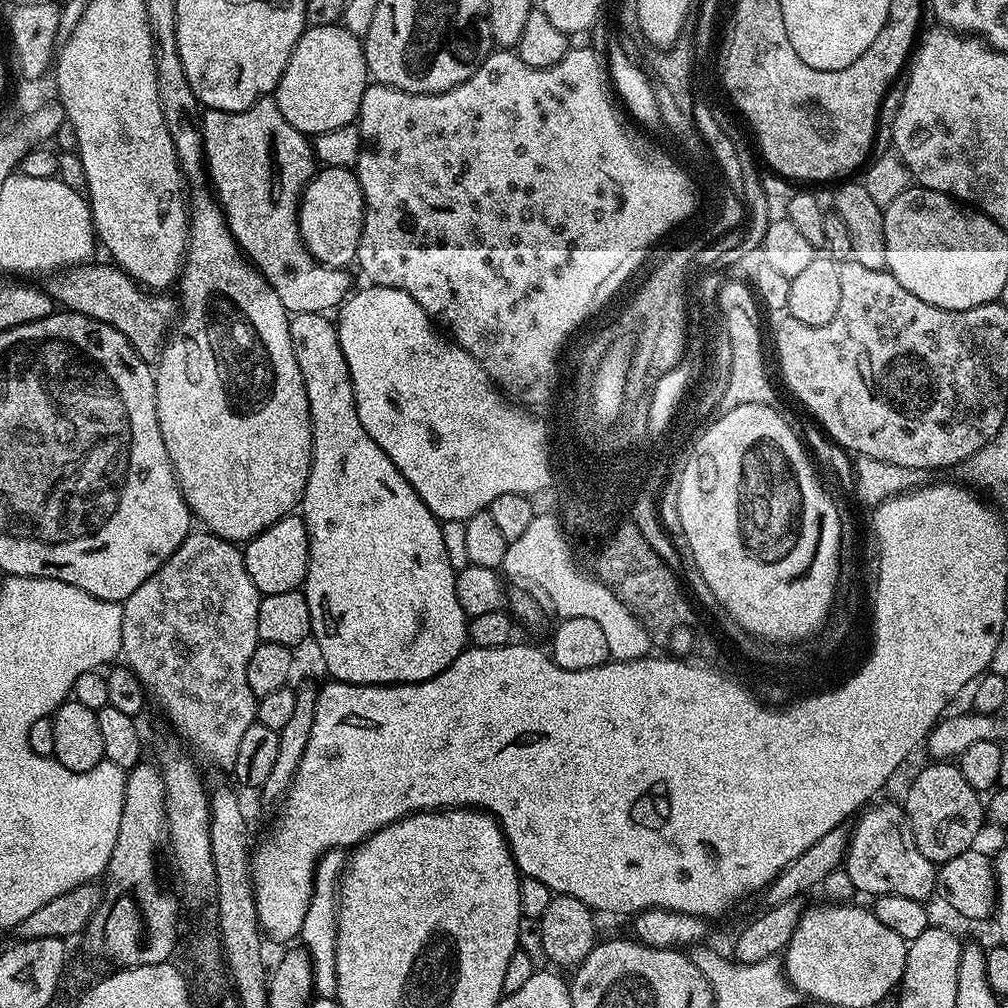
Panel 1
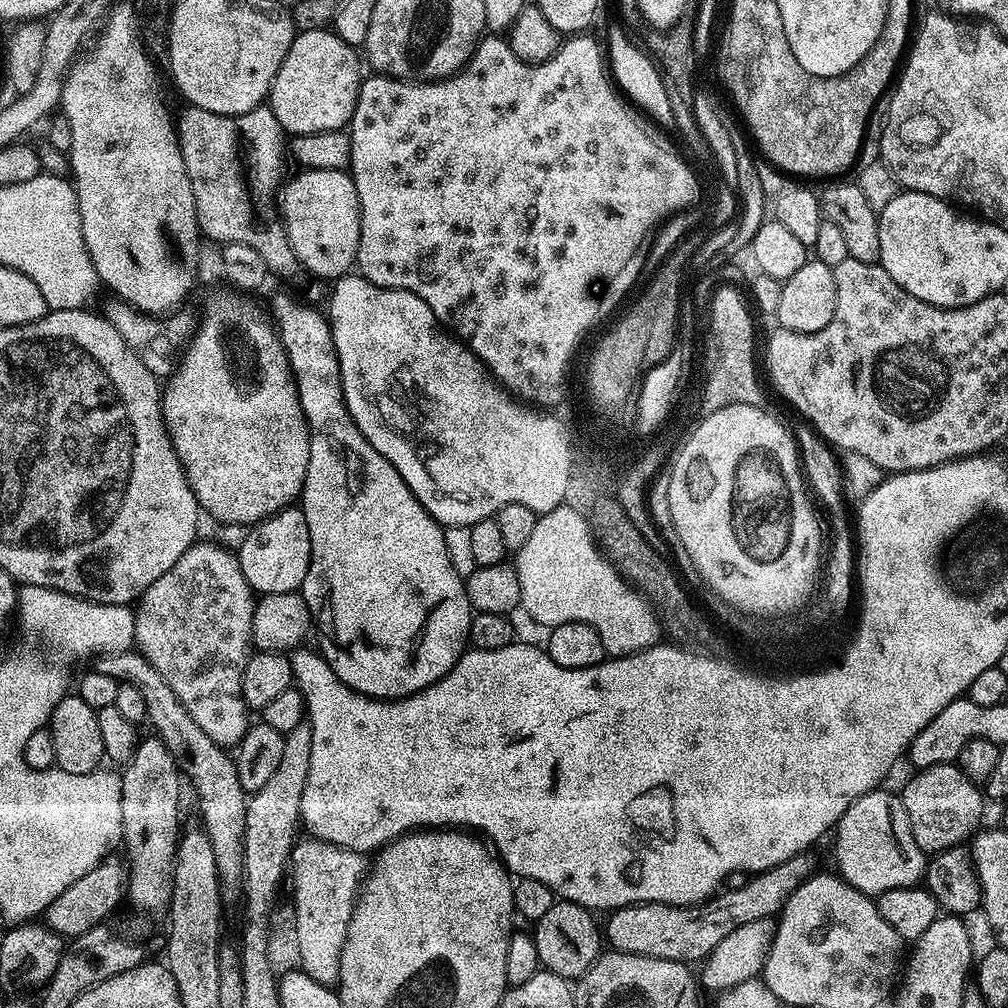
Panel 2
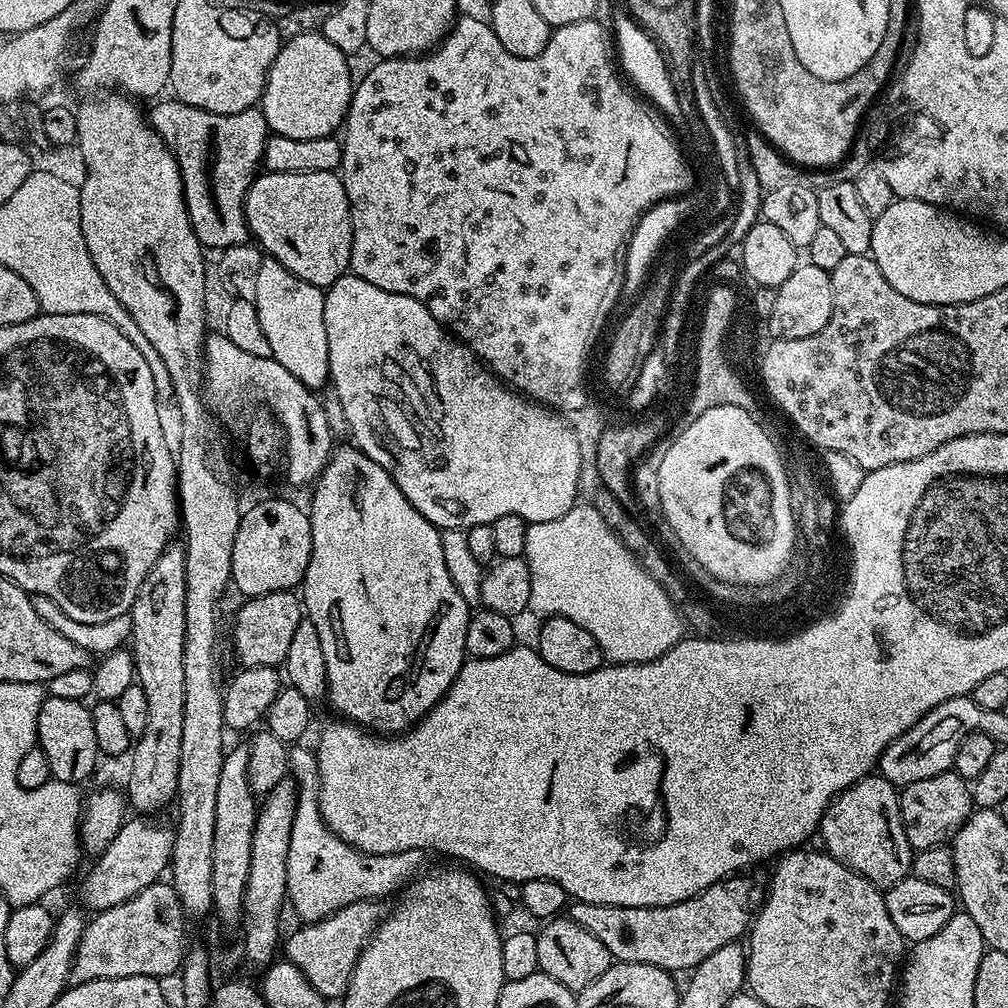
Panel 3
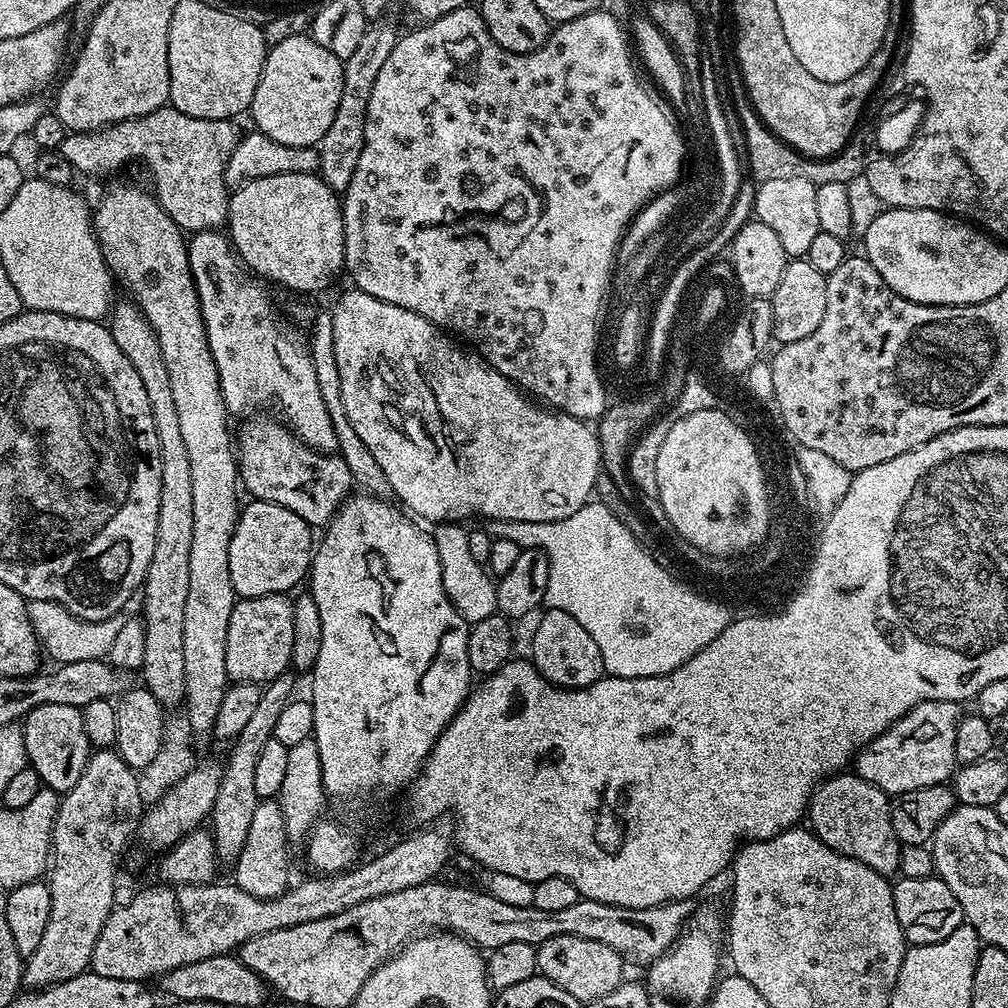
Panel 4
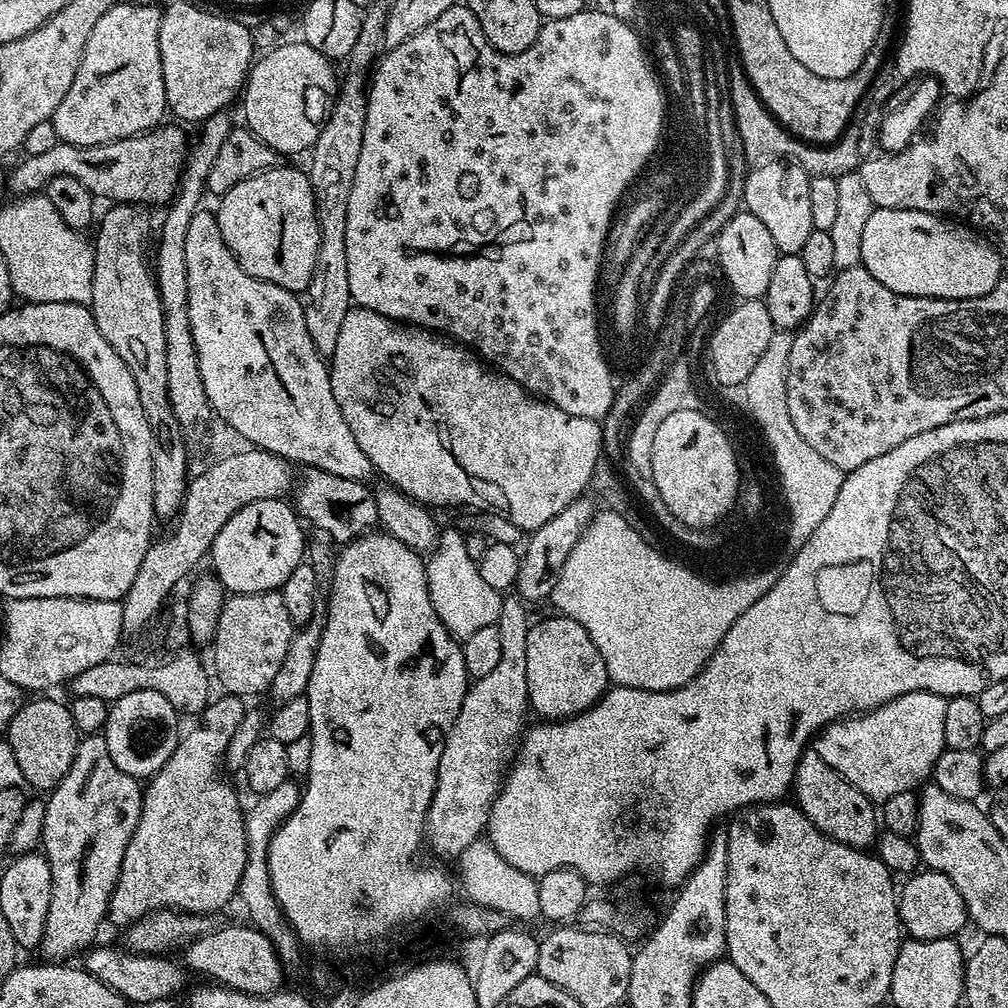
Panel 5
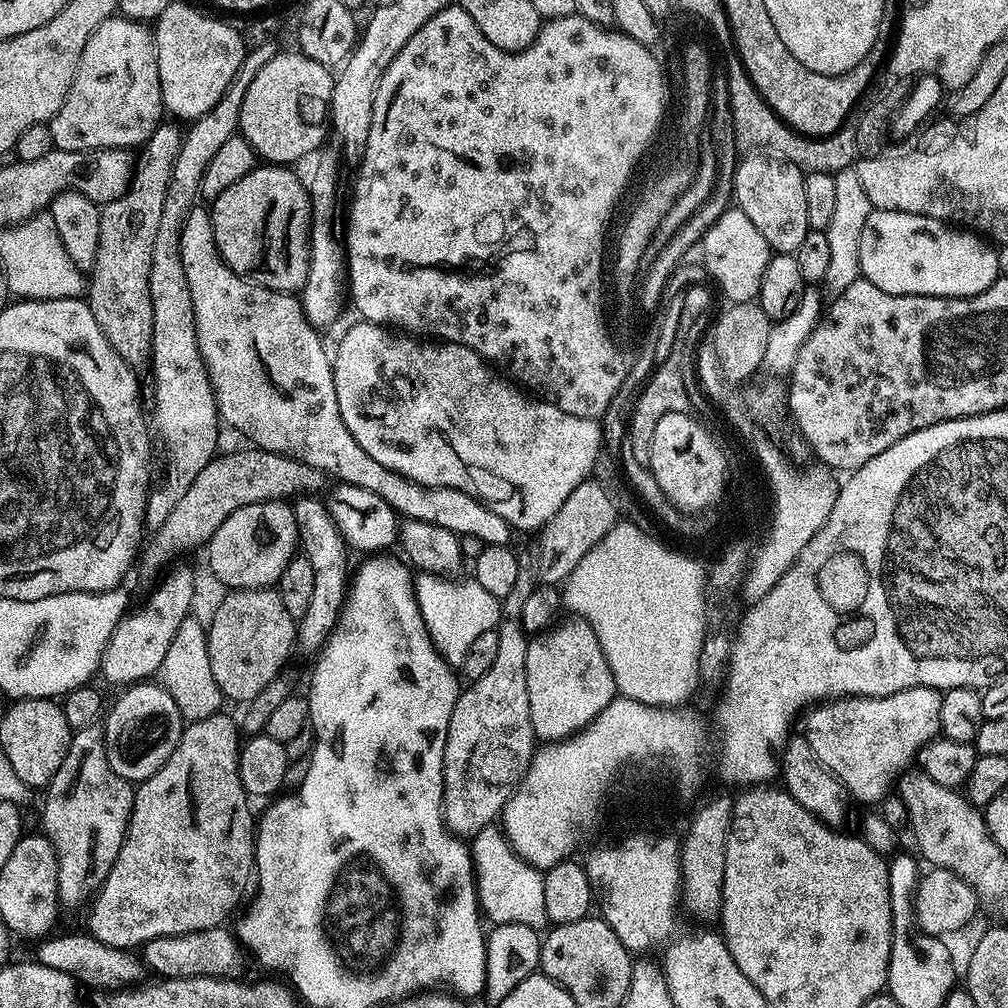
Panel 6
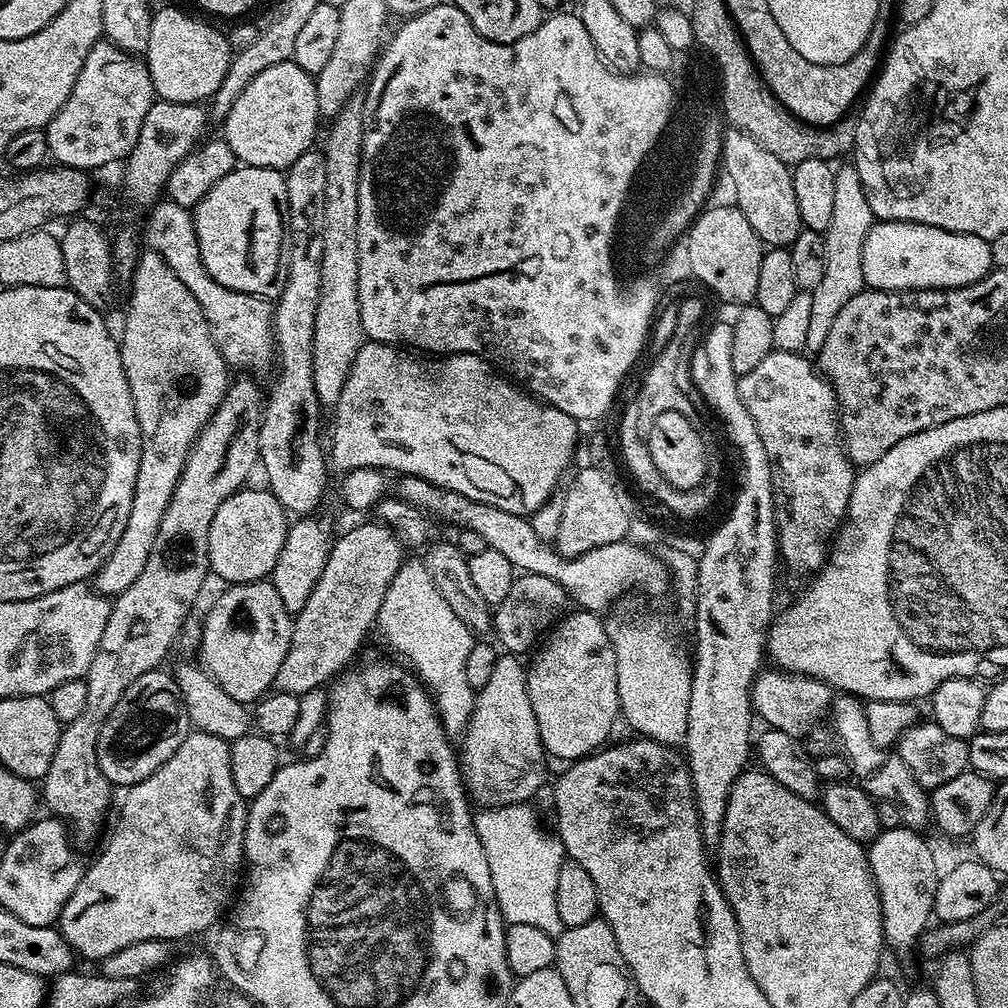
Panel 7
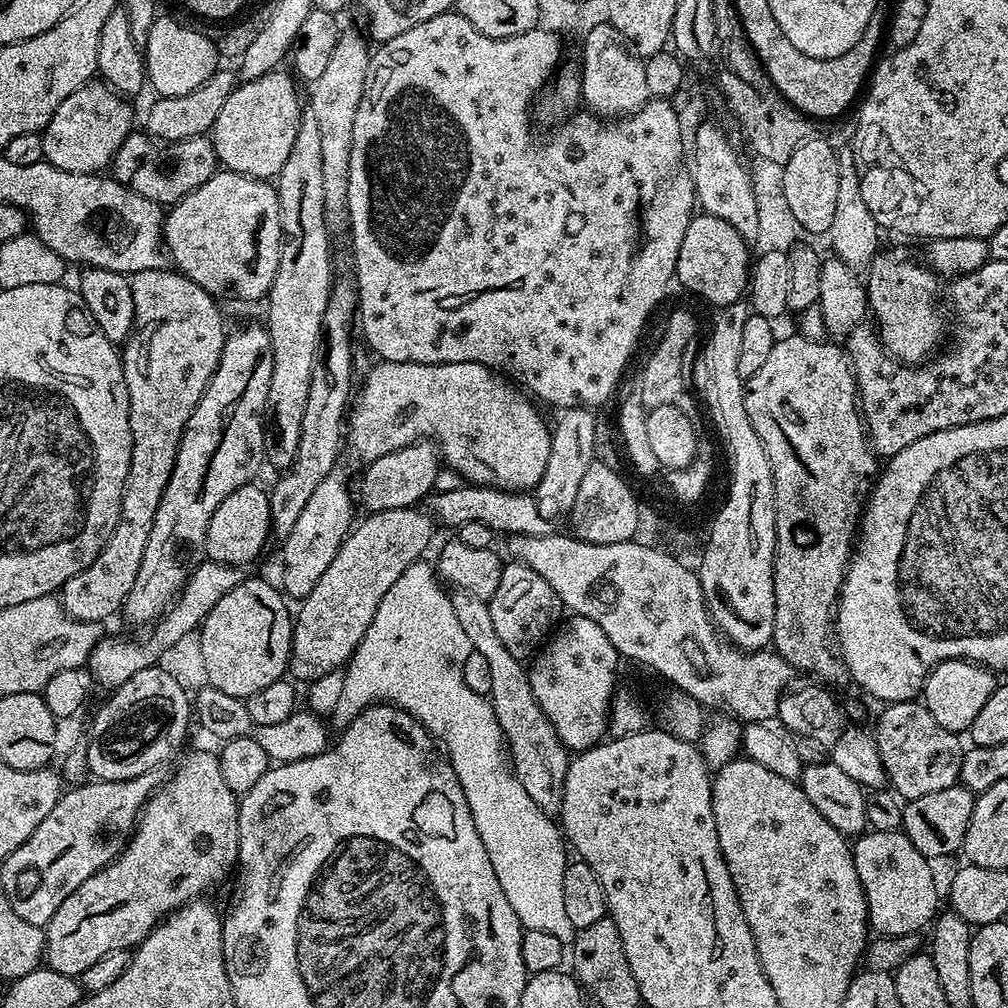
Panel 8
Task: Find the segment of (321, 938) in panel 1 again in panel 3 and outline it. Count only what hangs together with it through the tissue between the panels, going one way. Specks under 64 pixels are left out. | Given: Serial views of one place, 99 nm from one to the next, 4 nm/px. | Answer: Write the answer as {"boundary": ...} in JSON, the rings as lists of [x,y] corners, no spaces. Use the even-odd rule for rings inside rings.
{"boundary":[[[304,744],[289,749],[289,769],[297,783],[294,823],[286,858],[287,899],[303,923],[324,920],[330,914],[356,901],[381,899],[415,879],[426,867],[425,849],[404,850],[398,854],[370,855],[350,847],[325,826],[317,790],[315,751]]]}

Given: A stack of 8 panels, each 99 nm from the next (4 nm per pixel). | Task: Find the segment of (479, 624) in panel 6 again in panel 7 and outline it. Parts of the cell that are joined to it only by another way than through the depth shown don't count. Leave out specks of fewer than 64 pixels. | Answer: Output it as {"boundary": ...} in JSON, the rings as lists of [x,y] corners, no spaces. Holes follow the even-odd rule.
{"boundary":[[[405,559],[400,569],[394,574],[390,586],[386,590],[384,604],[376,616],[375,627],[380,628],[380,636],[414,669],[415,675],[421,684],[428,689],[437,712],[440,714],[440,723],[444,725],[445,732],[449,737],[456,738],[468,727],[468,719],[472,713],[472,707],[476,701],[476,692],[466,682],[466,658],[470,655],[470,650],[474,643],[474,633],[446,606],[442,594],[434,586],[430,574],[426,570],[423,559]]]}

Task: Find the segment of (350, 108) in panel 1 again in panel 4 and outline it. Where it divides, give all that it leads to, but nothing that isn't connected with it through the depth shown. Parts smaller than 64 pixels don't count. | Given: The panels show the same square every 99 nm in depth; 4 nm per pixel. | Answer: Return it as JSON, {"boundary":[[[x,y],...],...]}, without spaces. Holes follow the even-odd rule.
{"boundary":[[[305,34],[294,38],[285,38],[282,42],[271,45],[268,57],[264,59],[264,69],[260,75],[258,86],[254,90],[250,117],[255,127],[274,142],[282,142],[285,146],[319,145],[320,140],[330,130],[330,122],[334,122],[334,110],[338,110],[338,98],[342,98],[342,74],[344,61],[338,59],[330,50],[318,46],[311,35]]]}

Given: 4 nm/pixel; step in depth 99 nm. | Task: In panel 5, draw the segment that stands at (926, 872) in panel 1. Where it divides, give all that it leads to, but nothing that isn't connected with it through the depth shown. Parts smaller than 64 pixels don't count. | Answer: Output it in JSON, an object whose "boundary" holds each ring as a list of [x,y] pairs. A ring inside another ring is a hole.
{"boundary":[[[809,746],[800,755],[796,773],[792,779],[794,803],[796,807],[830,838],[842,842],[851,848],[868,850],[878,839],[878,808],[877,805],[862,790],[850,786],[846,778],[842,778],[816,753],[815,747]]]}

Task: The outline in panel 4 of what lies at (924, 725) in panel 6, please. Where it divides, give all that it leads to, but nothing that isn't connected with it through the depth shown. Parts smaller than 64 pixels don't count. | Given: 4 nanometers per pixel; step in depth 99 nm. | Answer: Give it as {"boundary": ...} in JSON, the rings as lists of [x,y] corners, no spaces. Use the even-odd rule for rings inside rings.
{"boundary":[[[924,700],[914,706],[902,719],[856,753],[855,775],[878,786],[878,790],[888,793],[889,797],[922,790],[922,786],[945,783],[958,767],[954,734],[962,715],[960,708],[961,705],[954,700]]]}

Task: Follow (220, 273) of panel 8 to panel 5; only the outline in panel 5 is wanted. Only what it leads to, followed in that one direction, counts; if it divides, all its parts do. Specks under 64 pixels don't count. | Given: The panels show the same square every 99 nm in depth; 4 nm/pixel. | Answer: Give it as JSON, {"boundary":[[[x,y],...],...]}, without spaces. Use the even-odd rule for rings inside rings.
{"boundary":[[[277,166],[246,178],[246,182],[238,182],[226,195],[219,197],[214,211],[218,230],[222,230],[222,238],[228,249],[238,258],[242,270],[259,280],[274,282],[286,290],[297,294],[307,293],[310,282],[314,278],[314,270],[318,262],[320,250],[320,226],[316,217],[316,199],[312,189],[312,181],[307,171],[299,172],[296,168]]]}

